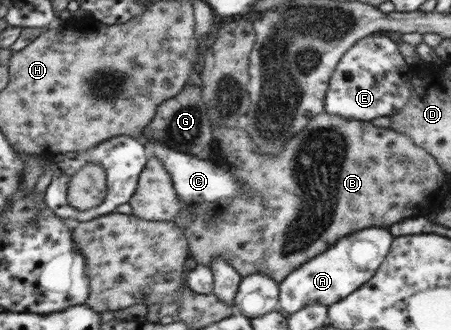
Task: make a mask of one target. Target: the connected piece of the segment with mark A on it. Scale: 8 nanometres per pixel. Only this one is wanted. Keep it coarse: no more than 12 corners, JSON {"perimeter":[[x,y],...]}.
{"perimeter":[[340,238],[279,283],[279,309],[329,306],[377,272],[393,239]]}

